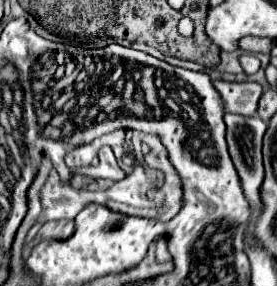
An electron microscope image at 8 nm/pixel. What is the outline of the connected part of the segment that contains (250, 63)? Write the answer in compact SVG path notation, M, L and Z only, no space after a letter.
M250 54L241 55L239 61L243 71L248 75L256 73L260 68L260 60L251 57Z

